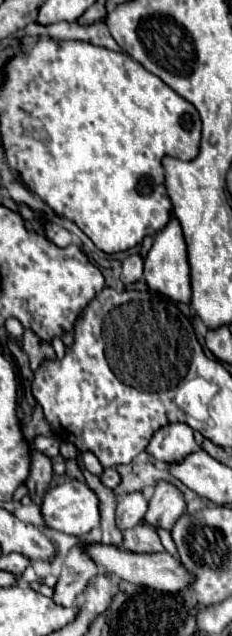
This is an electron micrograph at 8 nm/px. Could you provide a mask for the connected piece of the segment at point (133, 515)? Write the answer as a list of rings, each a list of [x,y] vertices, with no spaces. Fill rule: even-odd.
[[[142,492],[136,494],[126,494],[118,504],[116,504],[116,528],[120,532],[130,530],[138,526],[144,518],[144,512],[148,508],[148,502],[144,500]]]

